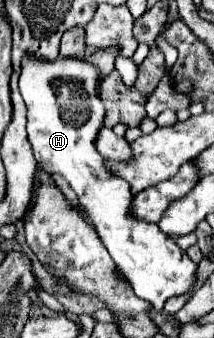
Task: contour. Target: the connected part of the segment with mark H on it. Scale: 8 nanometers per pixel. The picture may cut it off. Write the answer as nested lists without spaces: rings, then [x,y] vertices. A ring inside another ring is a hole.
[[[26,59],[26,63],[22,63],[20,93],[28,107],[28,139],[38,167],[68,179],[78,195],[80,209],[94,221],[100,241],[126,275],[134,293],[152,303],[156,311],[160,311],[170,297],[190,293],[198,277],[198,265],[174,239],[162,235],[156,223],[142,223],[128,213],[132,201],[128,183],[110,175],[102,155],[96,151],[94,143],[104,121],[104,107],[98,95],[98,69],[80,59],[58,59],[58,63],[34,63],[34,59]],[[60,85],[66,85],[72,93],[72,115],[70,111],[64,113],[56,109],[56,89]]]

